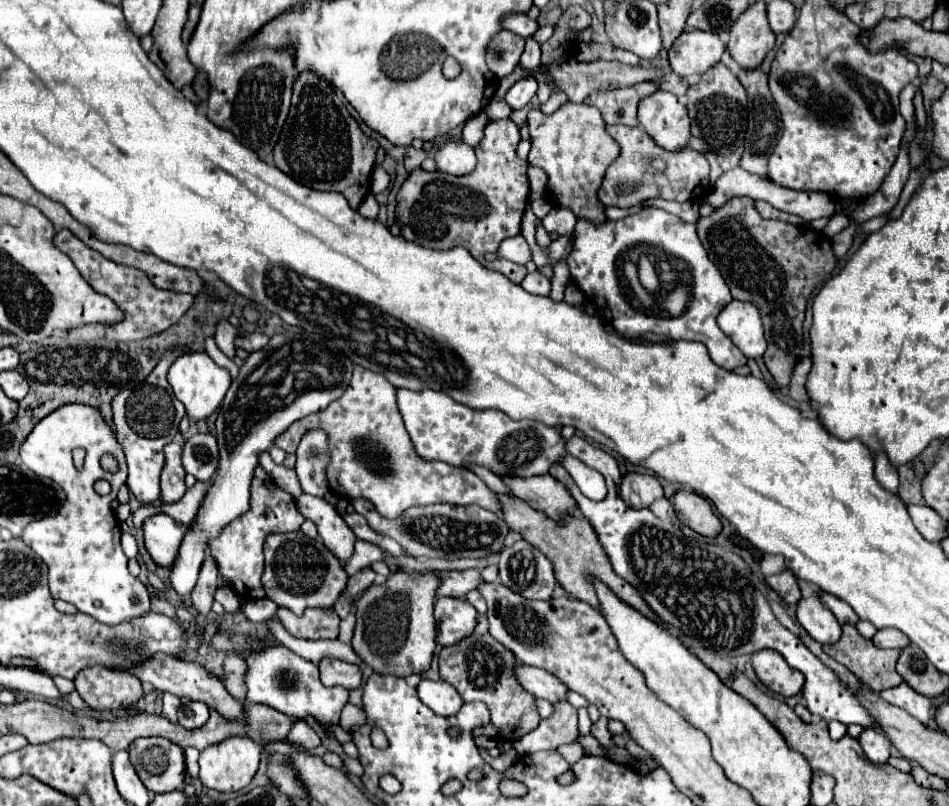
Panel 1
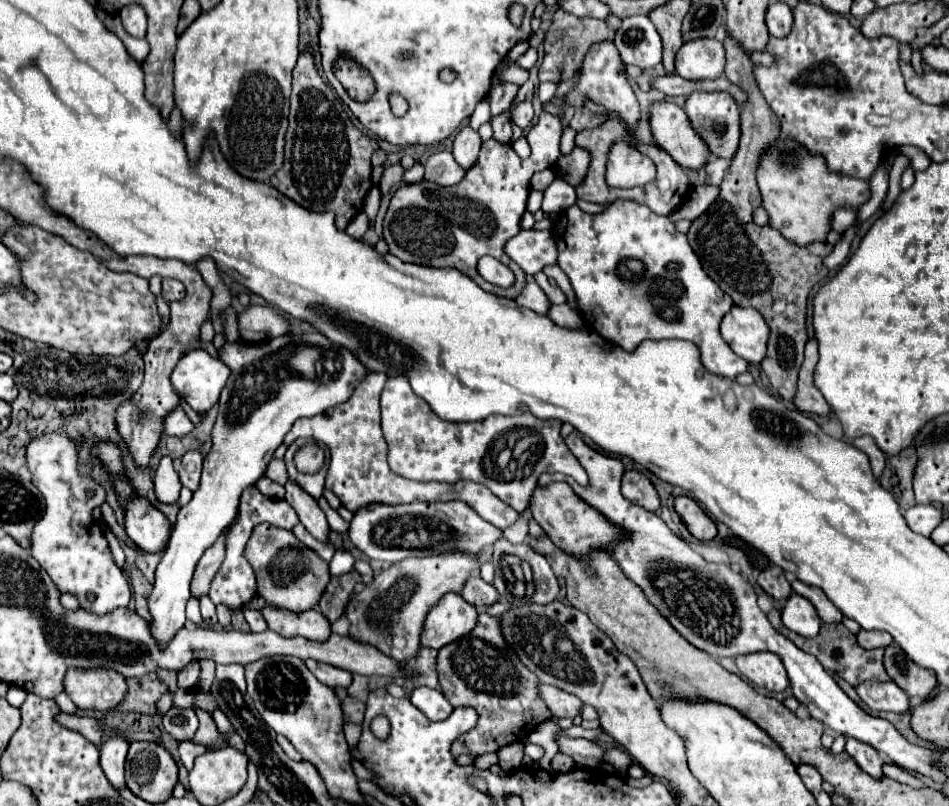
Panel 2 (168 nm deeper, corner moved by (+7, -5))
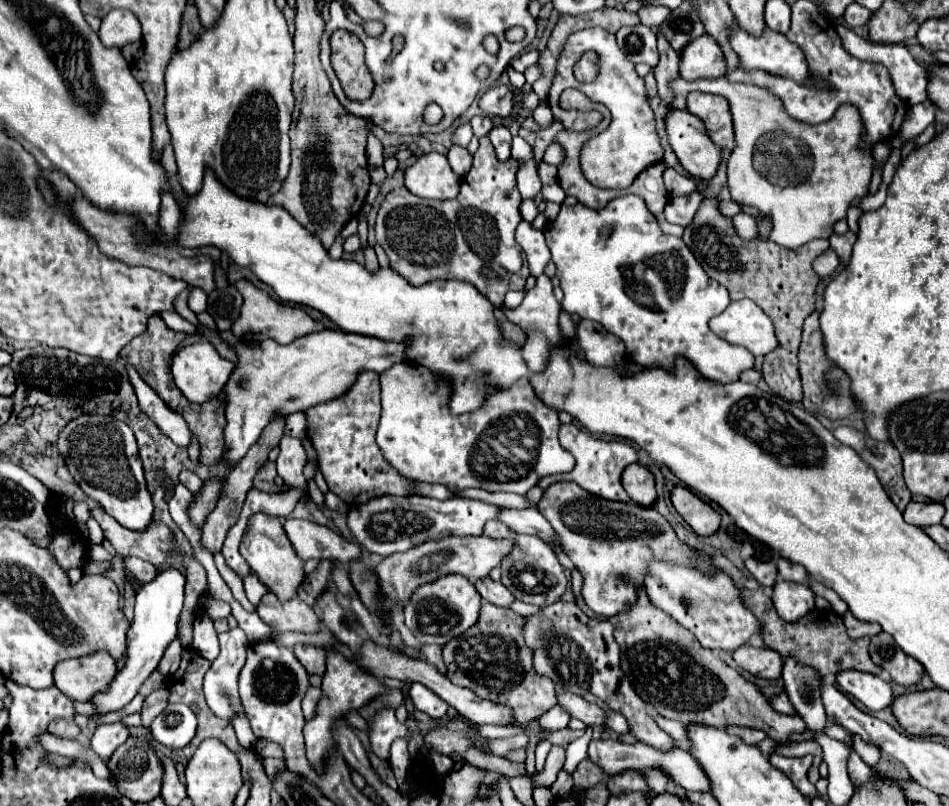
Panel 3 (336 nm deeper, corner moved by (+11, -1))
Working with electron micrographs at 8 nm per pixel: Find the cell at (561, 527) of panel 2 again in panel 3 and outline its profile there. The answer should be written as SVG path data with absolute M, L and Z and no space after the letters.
M556 482L544 490L538 510L560 534L560 544L568 558L584 576L582 596L598 616L614 616L636 604L638 590L644 588L650 560L672 560L694 566L704 574L714 574L712 560L696 548L684 544L670 522L654 508L634 502L612 502L592 496L576 482Z

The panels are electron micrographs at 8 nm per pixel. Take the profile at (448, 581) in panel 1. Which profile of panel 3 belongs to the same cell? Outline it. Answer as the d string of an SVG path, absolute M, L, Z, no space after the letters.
M482 578L474 586L478 588L484 602L490 602L496 606L510 606L516 600L514 594L502 582L494 582L492 578Z

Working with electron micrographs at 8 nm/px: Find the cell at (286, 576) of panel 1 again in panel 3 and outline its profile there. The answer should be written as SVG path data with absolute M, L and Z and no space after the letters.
M254 514L250 518L246 534L240 542L240 554L244 556L244 560L248 562L252 572L256 572L260 582L266 584L268 590L274 592L280 600L290 600L296 596L298 586L304 580L304 570L302 570L304 562L296 556L292 544L288 542L288 536L282 528L282 522L276 516Z

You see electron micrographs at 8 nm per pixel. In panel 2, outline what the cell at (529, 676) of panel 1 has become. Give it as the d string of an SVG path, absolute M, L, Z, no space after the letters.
M538 684L538 692L540 692L540 698L546 702L548 710L552 712L552 718L566 718L566 716L574 718L574 716L578 716L580 708L582 708L582 702L576 696L564 692L556 686Z

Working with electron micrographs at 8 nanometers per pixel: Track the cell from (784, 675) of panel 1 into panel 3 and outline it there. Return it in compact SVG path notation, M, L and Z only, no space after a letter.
M742 644L734 650L734 660L740 668L750 674L766 680L776 680L782 676L782 656L772 648L754 648L750 644Z

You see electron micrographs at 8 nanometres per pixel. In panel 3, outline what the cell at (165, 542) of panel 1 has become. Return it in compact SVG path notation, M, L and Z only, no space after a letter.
M84 414L70 420L58 436L58 452L88 498L96 500L122 526L130 530L148 528L154 504L146 490L134 432L126 422L100 414Z

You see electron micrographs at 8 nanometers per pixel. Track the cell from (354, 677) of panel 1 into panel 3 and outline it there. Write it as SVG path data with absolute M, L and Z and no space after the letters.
M296 644L292 648L292 652L298 658L298 662L306 668L308 674L318 674L318 676L324 674L324 670L326 670L326 654L322 652L322 648L310 646L310 644Z

